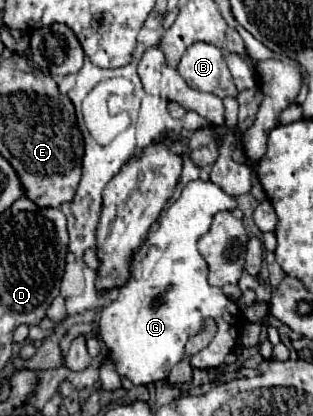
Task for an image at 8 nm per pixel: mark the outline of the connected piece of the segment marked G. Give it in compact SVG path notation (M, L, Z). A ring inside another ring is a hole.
M192 180L184 186L180 198L160 216L156 228L150 230L150 234L144 240L142 254L134 256L130 266L130 278L126 286L118 288L118 296L100 312L98 320L98 334L100 340L106 346L106 354L110 362L114 364L120 378L128 378L132 384L152 384L168 378L172 366L176 366L184 356L184 346L190 336L198 334L204 326L204 318L214 318L218 324L218 332L214 340L200 350L196 356L192 356L192 368L218 368L224 364L224 358L236 348L238 342L238 328L242 324L242 312L234 300L224 296L222 288L214 288L208 284L208 266L204 258L198 254L196 242L202 234L208 232L212 218L220 210L234 210L238 206L236 196L226 194L220 186L202 180Z

